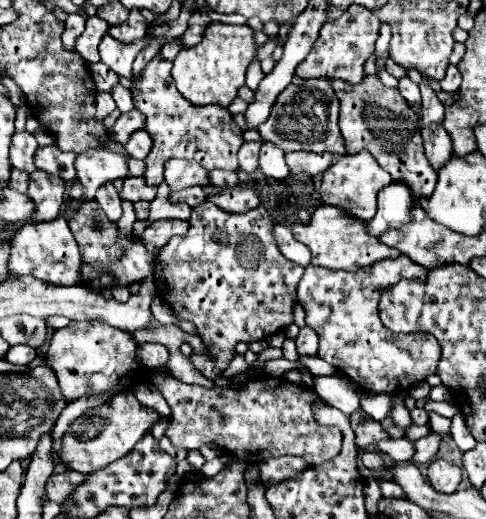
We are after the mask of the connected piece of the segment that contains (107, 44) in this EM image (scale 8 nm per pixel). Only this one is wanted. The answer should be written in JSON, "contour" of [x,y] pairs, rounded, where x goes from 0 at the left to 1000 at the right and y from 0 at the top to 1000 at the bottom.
{"contour":[[[218,66],[218,69],[210,73],[206,89],[202,89],[206,112],[210,112],[210,119],[214,119],[226,135],[235,135],[239,143],[267,150],[276,112],[280,112],[284,100],[296,96],[296,89],[300,89],[305,81],[313,81],[313,77],[317,77],[317,73],[305,66],[305,69],[296,69],[292,77],[280,77],[280,81],[267,81],[267,85],[247,85],[243,77],[235,77],[235,73],[226,73],[226,69]]]}

